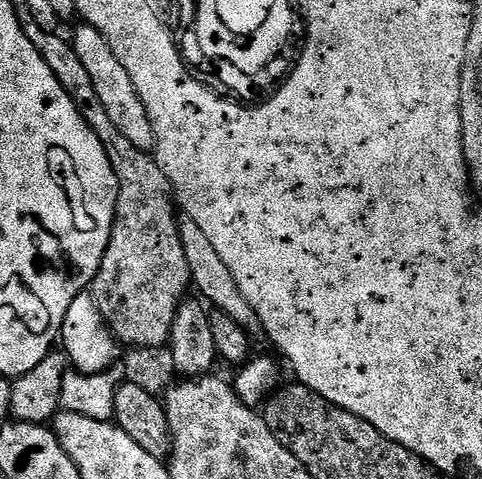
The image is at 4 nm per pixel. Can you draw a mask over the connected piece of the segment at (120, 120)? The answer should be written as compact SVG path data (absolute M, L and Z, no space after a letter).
M83 23L70 36L72 50L78 55L79 61L86 66L86 72L90 74L90 80L94 82L94 92L106 110L106 115L110 115L110 120L114 122L114 127L134 147L145 151L155 150L156 140L154 139L154 127L150 127L150 115L146 115L146 107L142 107L142 99L138 99L138 91L134 91L134 82L130 79L126 67L118 63L118 55L110 51L110 43L102 39L102 31Z

